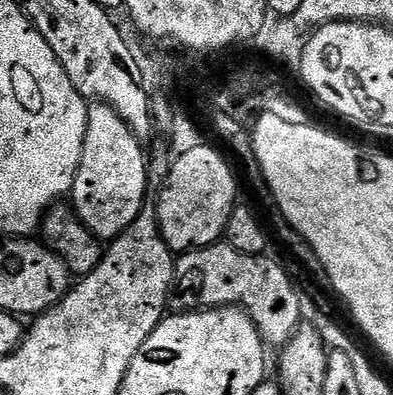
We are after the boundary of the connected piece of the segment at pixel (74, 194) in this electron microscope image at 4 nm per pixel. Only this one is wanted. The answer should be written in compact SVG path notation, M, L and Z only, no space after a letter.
M100 101L94 102L89 108L89 120L87 121L87 133L85 134L85 140L83 141L83 153L81 154L81 160L77 166L77 171L75 172L75 181L73 182L73 189L71 192L71 202L72 210L75 212L78 219L85 228L92 233L92 235L97 236L98 240L101 241L112 241L117 238L117 236L122 235L124 231L134 223L138 217L141 215L141 210L147 206L147 199L145 199L145 191L150 190L149 186L149 173L147 170L147 151L143 148L142 140L137 138L137 134L129 128L127 124L117 116L115 109L113 107L108 107L105 103Z

